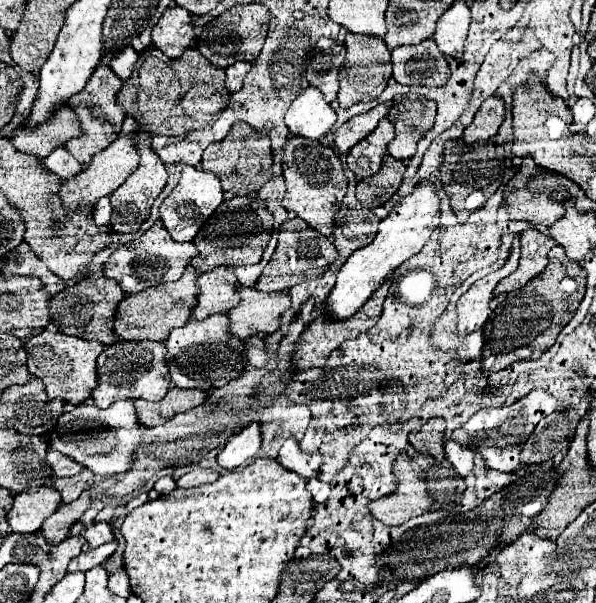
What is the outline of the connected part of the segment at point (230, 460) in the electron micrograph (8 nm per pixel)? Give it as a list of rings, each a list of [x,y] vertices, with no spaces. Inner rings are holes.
[[[252,423],[250,427],[242,429],[234,437],[230,437],[230,441],[226,443],[226,447],[218,455],[218,465],[222,469],[232,471],[234,467],[240,467],[250,457],[254,457],[260,451],[260,445],[262,445],[260,425],[258,423]]]

